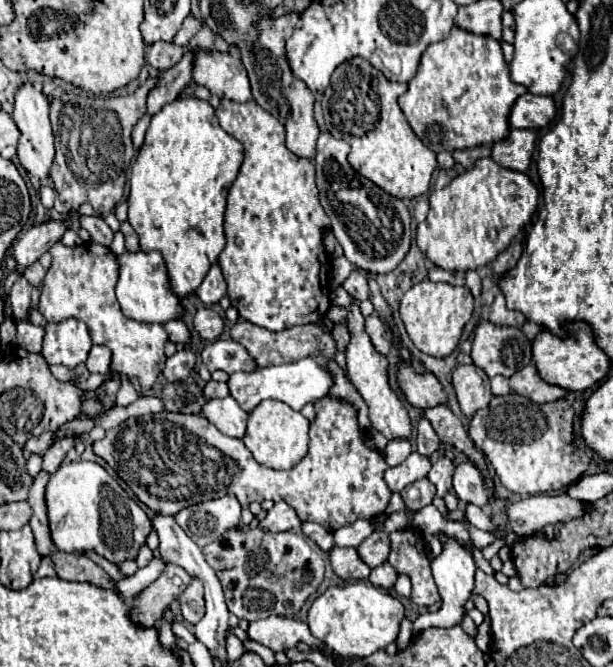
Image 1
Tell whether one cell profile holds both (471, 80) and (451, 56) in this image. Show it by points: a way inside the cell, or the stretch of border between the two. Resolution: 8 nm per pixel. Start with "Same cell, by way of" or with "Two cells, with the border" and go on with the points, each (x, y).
Same cell, by way of (454, 77)

